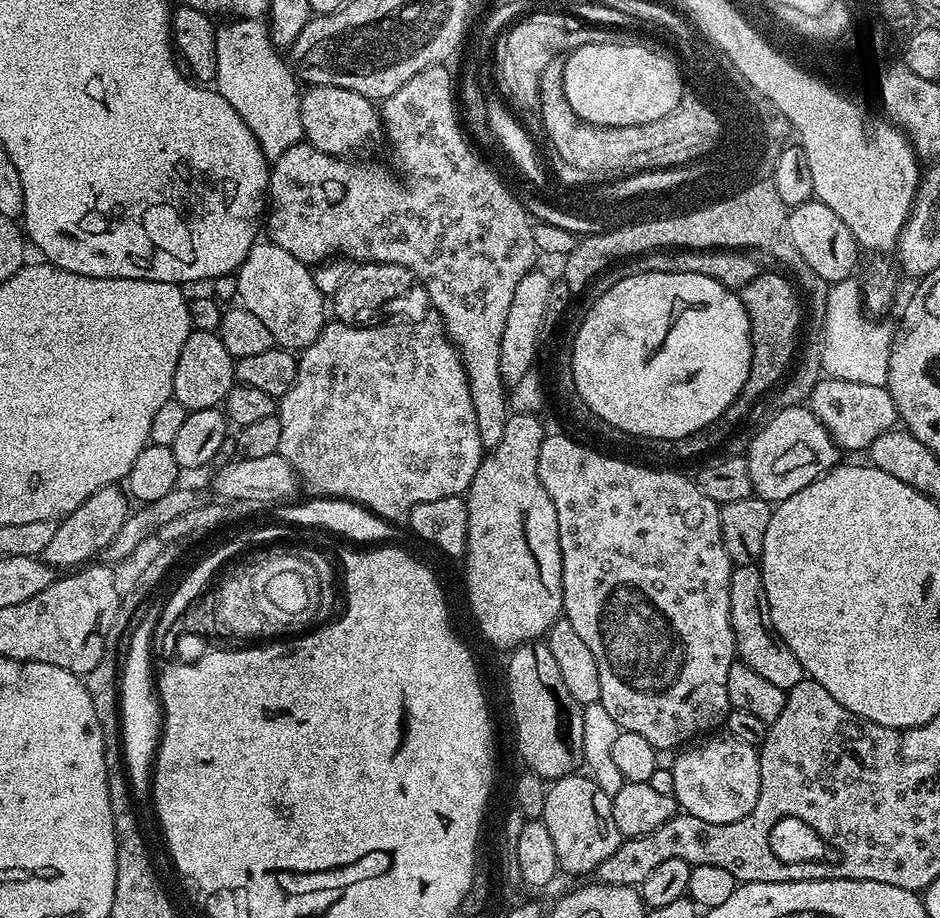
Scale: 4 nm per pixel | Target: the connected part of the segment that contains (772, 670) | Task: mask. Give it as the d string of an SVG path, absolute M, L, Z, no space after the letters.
M741 564L733 567L730 574L730 626L734 630L734 642L739 663L762 674L774 686L790 689L806 679L804 667L794 658L790 646L782 642L774 630L770 618L770 602L766 602L766 586L756 564Z

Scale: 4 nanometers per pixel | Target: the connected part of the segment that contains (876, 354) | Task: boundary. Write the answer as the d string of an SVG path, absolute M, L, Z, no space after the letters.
M855 277L829 285L826 318L823 320L821 371L829 379L857 379L865 384L878 384L887 379L893 327L874 322L863 307L863 289Z

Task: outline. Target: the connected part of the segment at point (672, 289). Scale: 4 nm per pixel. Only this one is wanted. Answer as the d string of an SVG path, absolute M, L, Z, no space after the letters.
M643 272L630 278L622 278L606 290L598 299L587 305L588 313L584 321L576 328L576 337L570 340L572 347L572 366L574 386L586 406L612 427L628 433L633 438L649 436L653 442L662 439L682 439L695 431L710 426L738 398L746 376L750 373L751 334L750 318L746 314L743 302L733 289L722 286L722 282L714 282L714 278L706 278L706 274L686 274L685 272Z

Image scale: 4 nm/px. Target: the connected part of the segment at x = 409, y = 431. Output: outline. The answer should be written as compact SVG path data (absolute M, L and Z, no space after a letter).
M431 319L424 320L421 324L373 323L371 326L328 322L325 323L318 338L299 353L294 386L290 386L290 390L286 390L286 394L278 400L278 415L282 422L279 453L282 458L286 458L286 462L290 462L303 487L305 484L309 488L309 493L317 497L339 497L342 500L350 500L368 508L374 515L393 522L399 521L399 516L400 519L407 517L410 509L422 502L438 502L438 498L463 497L467 493L480 461L486 455L486 450L478 438L478 418L474 418L474 402L470 398L470 386L464 363L460 361L459 352L448 339L443 324L439 319Z

